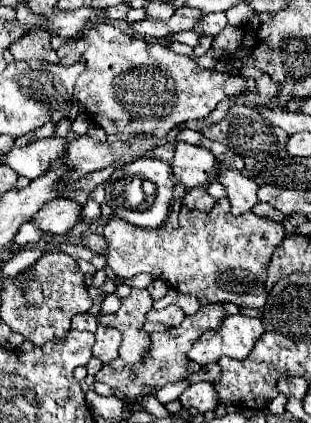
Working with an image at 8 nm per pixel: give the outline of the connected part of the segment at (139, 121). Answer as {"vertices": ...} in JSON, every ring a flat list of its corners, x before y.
{"vertices":[[107,22,89,28,77,40,69,40,57,54,61,64,85,64,85,72,75,82,75,98,105,134,149,132,163,138,181,122,211,114,223,98,237,102,247,94,257,94,251,78,201,68,189,56,175,54,161,44,149,44,141,36,129,36]]}

